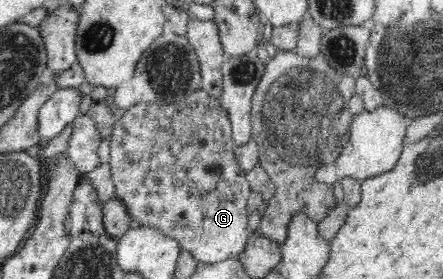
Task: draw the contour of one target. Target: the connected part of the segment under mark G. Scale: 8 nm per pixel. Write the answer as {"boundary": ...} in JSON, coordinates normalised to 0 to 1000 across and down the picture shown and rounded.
{"boundary":[[[449,308],[431,333],[422,333],[409,366],[381,366],[363,373],[359,362],[309,362],[282,391],[273,423],[257,437],[251,487],[248,527],[248,613],[257,652],[257,703],[269,713],[287,749],[291,774],[302,803],[312,810],[334,810],[336,817],[359,821],[372,846],[400,867],[409,892],[422,892],[447,932],[447,939],[488,943],[512,921],[540,921],[551,892],[560,849],[567,842],[558,806],[558,713],[567,674],[555,638],[553,606],[540,591],[533,566],[533,516],[524,484],[521,427],[512,391],[503,384],[497,348],[481,348],[467,323]]]}

